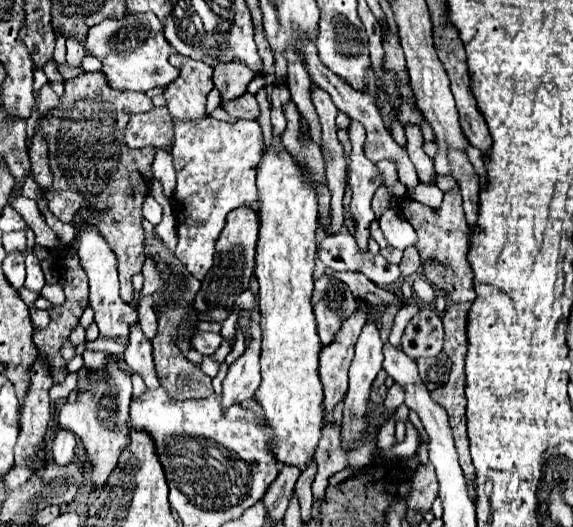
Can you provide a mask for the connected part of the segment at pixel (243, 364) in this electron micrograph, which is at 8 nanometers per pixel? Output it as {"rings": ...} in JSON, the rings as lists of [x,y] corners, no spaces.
{"rings":[[[245,316],[245,318],[239,318],[239,328],[243,334],[249,334],[253,340],[247,342],[243,356],[239,356],[229,366],[227,378],[223,380],[223,392],[221,392],[223,410],[247,398],[253,398],[261,380],[259,376],[259,352],[261,352],[259,324]]]}

